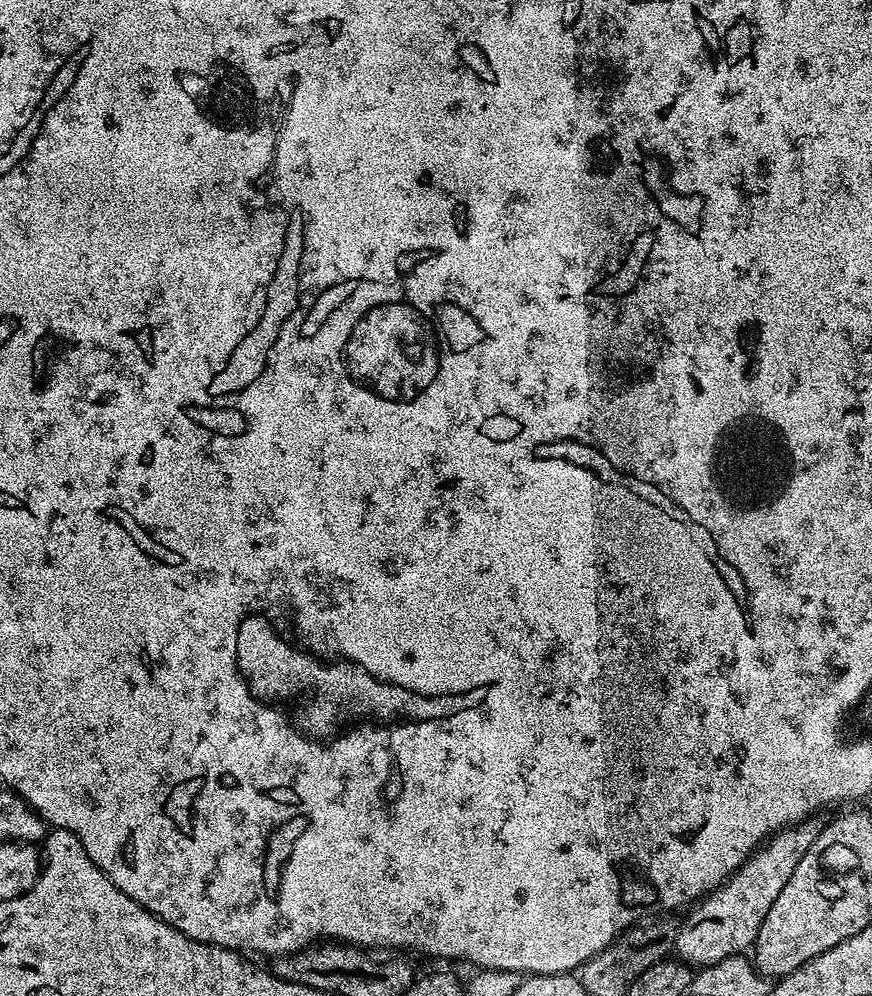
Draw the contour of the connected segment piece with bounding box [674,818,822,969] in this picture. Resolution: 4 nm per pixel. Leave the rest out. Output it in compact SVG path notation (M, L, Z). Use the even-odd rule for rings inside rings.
M809 818L773 832L741 868L737 868L719 888L707 893L689 911L693 912L685 918L684 925L675 929L675 955L683 963L701 969L722 962L722 958L747 953L755 945L762 918L766 918L782 886L786 886L790 874L794 874L798 862L802 862L802 854L806 854L814 838L818 838L822 827L818 821Z

